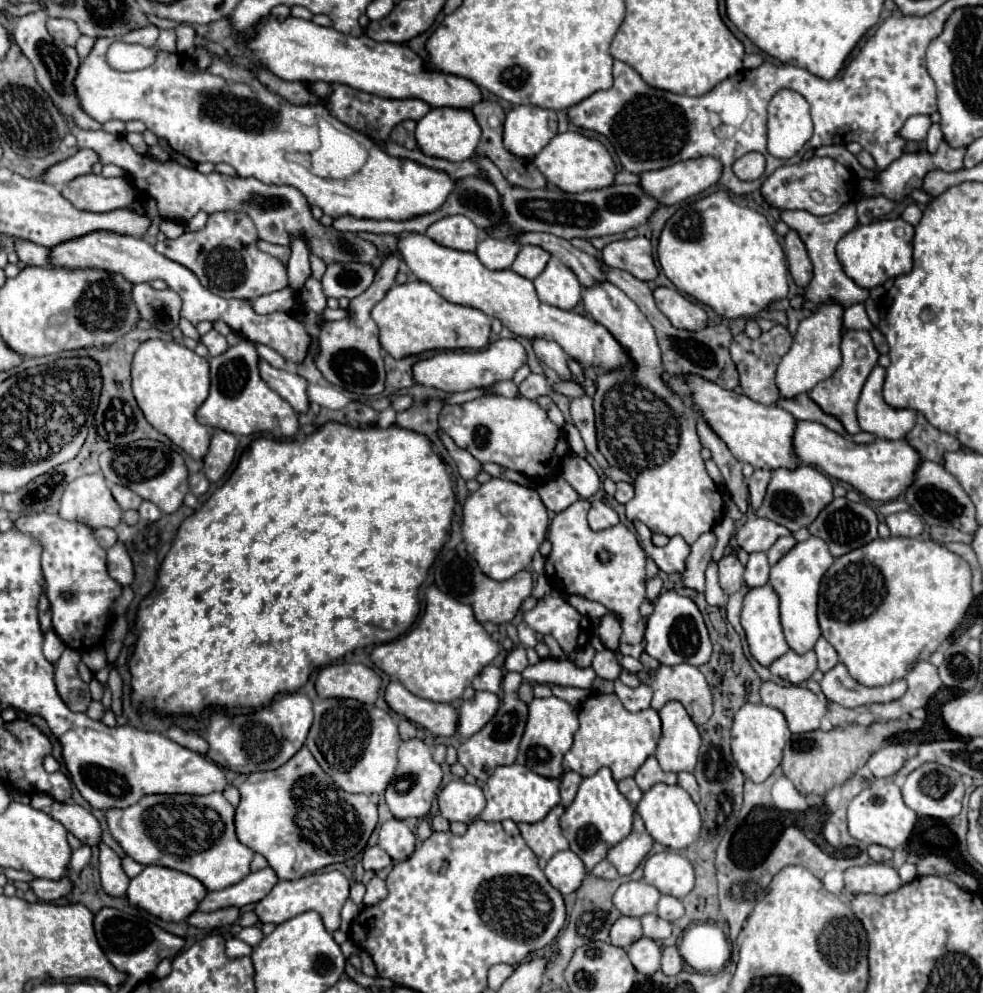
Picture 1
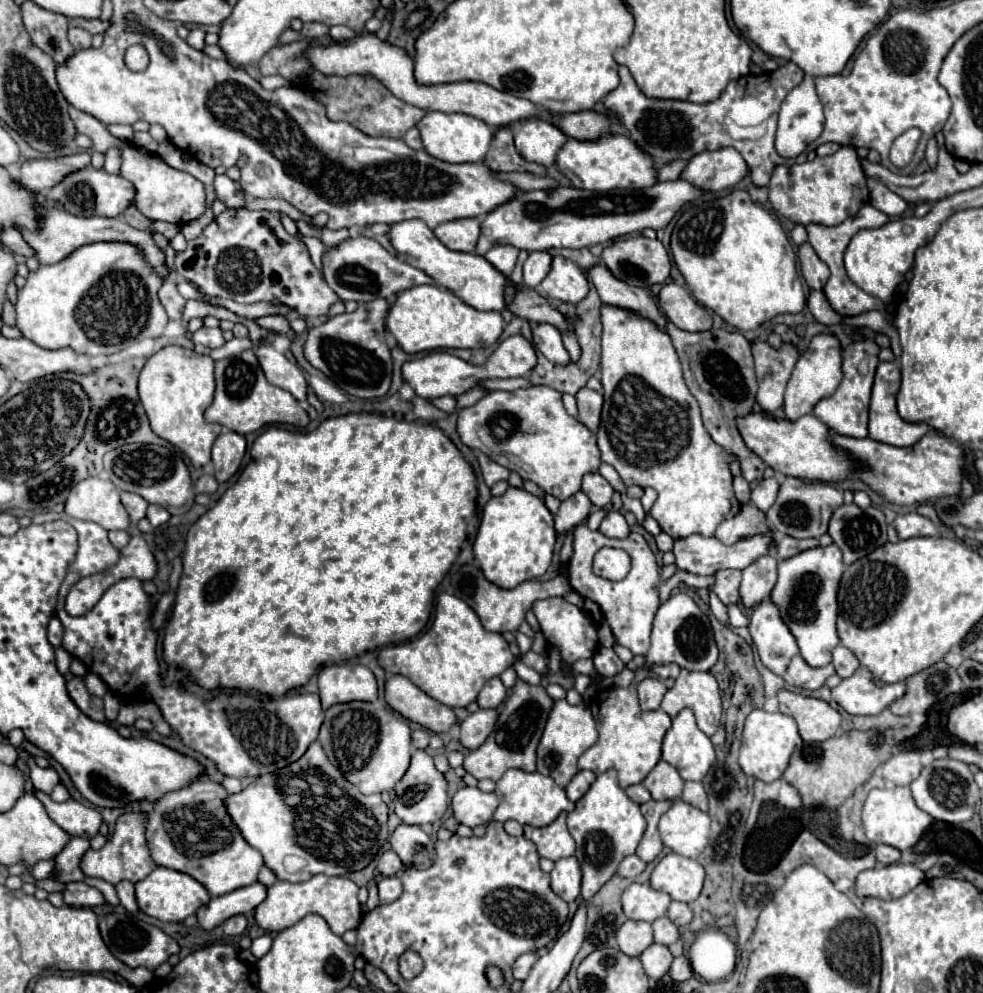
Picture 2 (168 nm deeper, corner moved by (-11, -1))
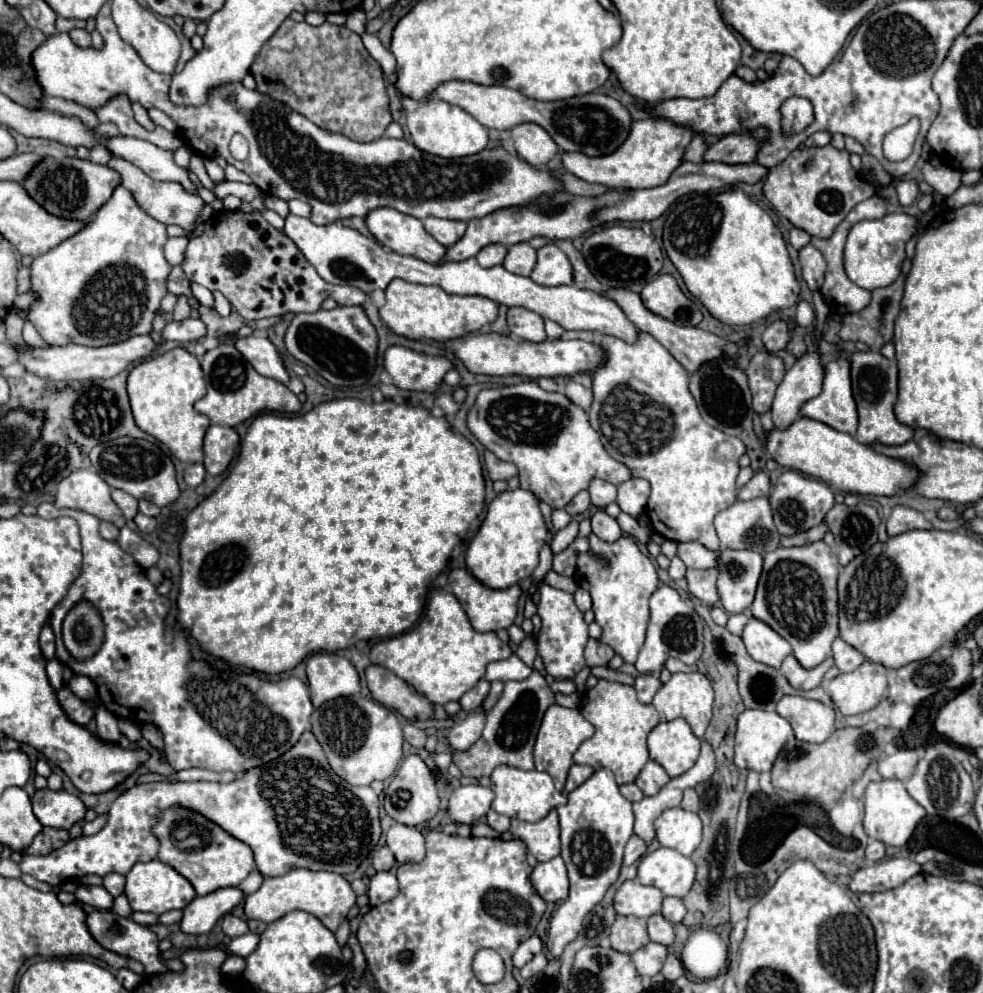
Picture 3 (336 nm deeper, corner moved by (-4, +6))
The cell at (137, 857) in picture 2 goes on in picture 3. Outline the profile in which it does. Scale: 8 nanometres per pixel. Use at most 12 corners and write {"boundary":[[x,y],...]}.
{"boundary":[[306,731],[232,783],[140,783],[94,837],[22,873],[52,887],[156,859],[150,827],[190,807],[264,877],[356,871],[380,799]]}

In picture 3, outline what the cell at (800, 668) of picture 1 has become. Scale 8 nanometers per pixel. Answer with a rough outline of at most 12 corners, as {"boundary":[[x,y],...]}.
{"boundary":[[794,655],[782,661],[780,671],[796,689],[814,689],[834,659],[804,669]]}

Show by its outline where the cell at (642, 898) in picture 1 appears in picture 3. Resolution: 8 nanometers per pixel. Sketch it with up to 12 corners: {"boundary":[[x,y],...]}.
{"boundary":[[624,881],[614,897],[618,915],[660,913],[664,893]]}

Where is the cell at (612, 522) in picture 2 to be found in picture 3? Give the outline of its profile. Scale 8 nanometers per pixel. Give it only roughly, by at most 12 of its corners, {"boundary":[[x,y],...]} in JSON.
{"boundary":[[604,509],[592,515],[592,531],[604,541],[616,541],[622,529]]}

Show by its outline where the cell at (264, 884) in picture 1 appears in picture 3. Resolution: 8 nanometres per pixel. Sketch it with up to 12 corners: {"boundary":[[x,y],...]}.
{"boundary":[[238,887],[196,897],[180,921],[184,933],[208,933],[242,899]]}

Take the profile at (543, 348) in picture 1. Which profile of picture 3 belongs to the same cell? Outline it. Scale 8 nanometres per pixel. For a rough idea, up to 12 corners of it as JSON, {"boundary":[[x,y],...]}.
{"boundary":[[524,307],[508,309],[512,337],[546,341],[544,319]]}

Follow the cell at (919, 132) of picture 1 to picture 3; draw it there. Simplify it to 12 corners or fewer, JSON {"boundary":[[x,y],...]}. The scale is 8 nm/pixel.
{"boundary":[[926,161],[924,181],[942,197],[960,187],[960,171]]}

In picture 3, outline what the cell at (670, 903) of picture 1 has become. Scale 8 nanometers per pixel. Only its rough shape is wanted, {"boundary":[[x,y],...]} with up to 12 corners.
{"boundary":[[664,897],[662,915],[680,923],[686,907],[678,897]]}

